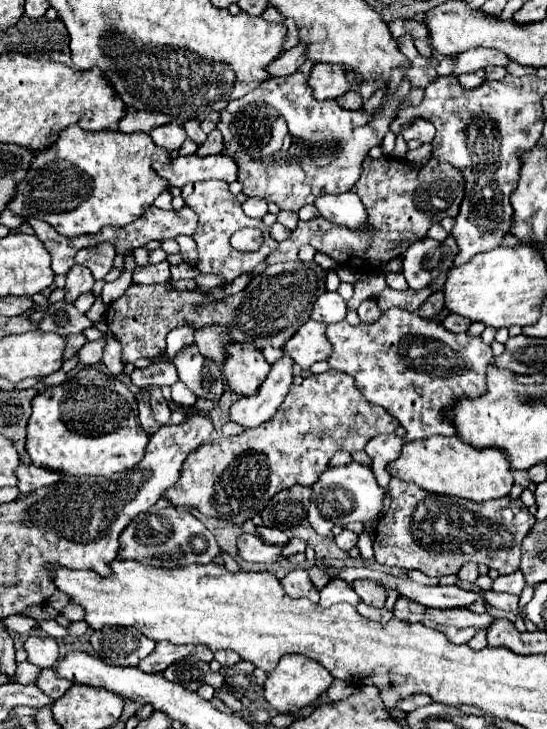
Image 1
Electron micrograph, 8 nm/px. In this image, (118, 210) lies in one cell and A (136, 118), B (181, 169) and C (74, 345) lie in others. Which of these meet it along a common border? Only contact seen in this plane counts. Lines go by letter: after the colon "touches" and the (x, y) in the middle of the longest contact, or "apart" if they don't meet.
A: touches (132, 132)
B: touches (158, 173)
C: apart

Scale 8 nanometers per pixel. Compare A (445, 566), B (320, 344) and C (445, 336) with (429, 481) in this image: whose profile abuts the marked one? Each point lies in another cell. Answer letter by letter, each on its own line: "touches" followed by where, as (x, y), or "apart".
A: touches (446, 494)
B: apart
C: touches (413, 441)

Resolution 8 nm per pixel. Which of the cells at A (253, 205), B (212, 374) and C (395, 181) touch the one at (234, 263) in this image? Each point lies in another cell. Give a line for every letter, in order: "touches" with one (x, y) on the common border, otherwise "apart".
A: touches (247, 215)
B: apart
C: touches (271, 251)

